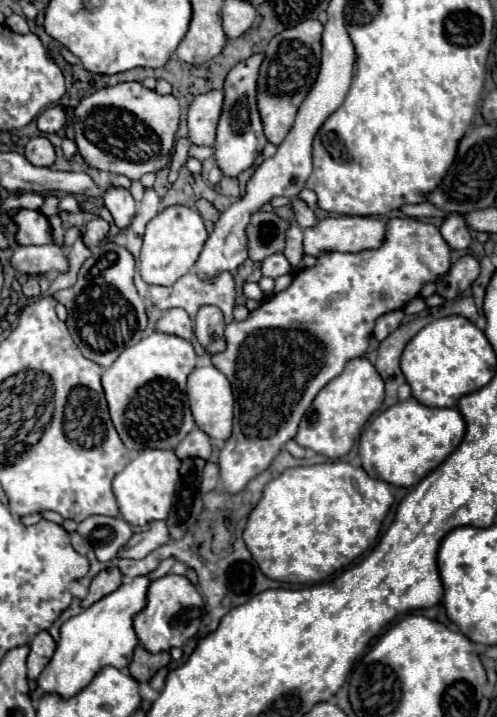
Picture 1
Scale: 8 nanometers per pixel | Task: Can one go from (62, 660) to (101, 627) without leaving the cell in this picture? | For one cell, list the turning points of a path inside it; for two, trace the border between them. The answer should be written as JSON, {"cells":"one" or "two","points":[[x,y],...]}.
{"cells":"one","points":[[88,634]]}

